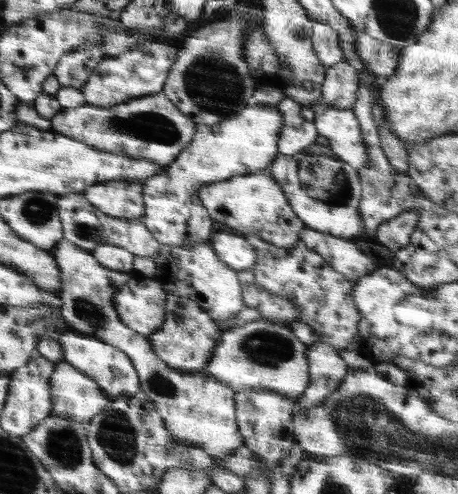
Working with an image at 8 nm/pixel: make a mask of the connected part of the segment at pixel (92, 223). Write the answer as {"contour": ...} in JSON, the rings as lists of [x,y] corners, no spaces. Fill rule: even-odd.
{"contour":[[[83,193],[58,195],[58,198],[60,218],[64,220],[65,240],[90,252],[101,245],[115,245],[131,251],[136,256],[147,256],[152,259],[160,253],[162,244],[157,242],[152,231],[140,220],[115,218],[104,214],[102,210],[93,208]]]}

